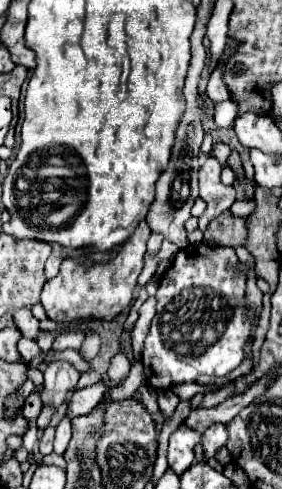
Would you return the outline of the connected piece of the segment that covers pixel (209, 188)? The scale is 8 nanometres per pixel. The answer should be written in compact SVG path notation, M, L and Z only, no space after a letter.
M207 157L203 167L199 169L199 195L207 201L205 213L199 217L199 227L207 229L207 225L219 217L225 209L229 209L235 201L235 189L225 187L219 179L221 163L215 157Z

